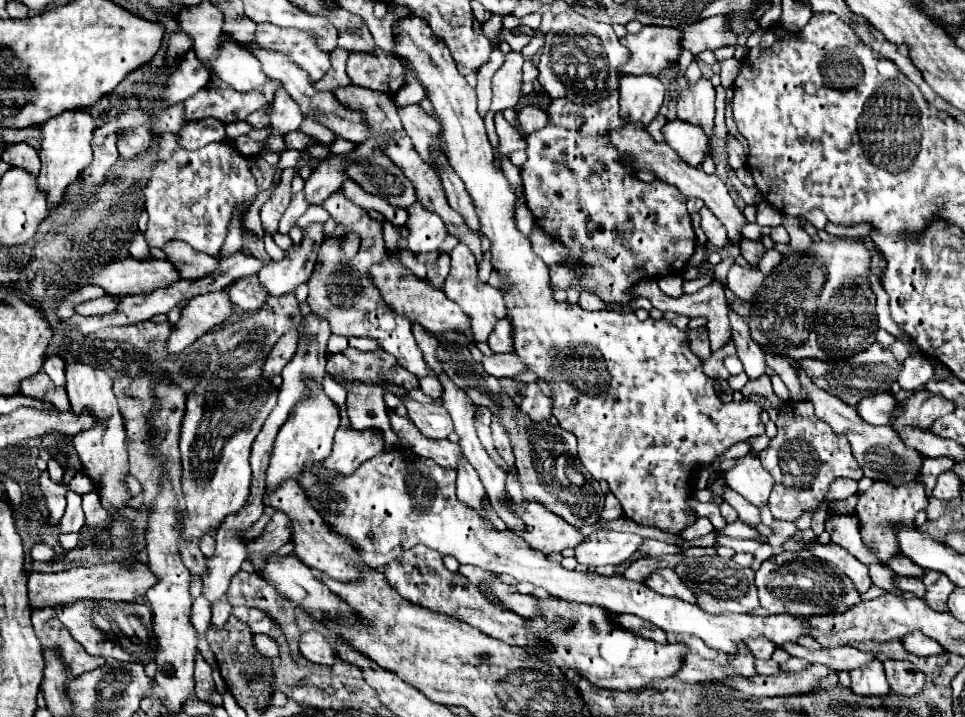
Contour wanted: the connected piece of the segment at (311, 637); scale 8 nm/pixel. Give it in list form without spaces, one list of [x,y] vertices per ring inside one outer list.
[[[317,631],[301,633],[299,651],[307,661],[319,663],[319,665],[333,665],[335,659],[337,659],[333,649],[331,649],[331,645],[327,643],[327,639]]]

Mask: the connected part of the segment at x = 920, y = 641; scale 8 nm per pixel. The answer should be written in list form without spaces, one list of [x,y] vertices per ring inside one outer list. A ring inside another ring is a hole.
[[[911,633],[911,637],[903,637],[901,643],[909,653],[923,655],[923,657],[943,651],[943,647],[937,641],[931,641],[931,637],[927,637],[925,633]]]

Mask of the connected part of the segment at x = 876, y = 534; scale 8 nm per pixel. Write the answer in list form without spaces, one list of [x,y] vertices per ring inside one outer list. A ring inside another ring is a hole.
[[[915,477],[911,485],[899,485],[899,489],[891,489],[891,485],[883,485],[883,481],[875,481],[865,493],[859,493],[859,503],[857,503],[857,517],[861,523],[861,533],[865,543],[883,561],[901,553],[893,525],[913,525],[915,515],[925,505],[927,505],[925,485],[921,483],[919,477]]]

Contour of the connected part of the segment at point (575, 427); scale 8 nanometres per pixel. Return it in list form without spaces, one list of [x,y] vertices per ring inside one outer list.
[[[403,17],[393,41],[393,55],[403,67],[415,73],[439,117],[441,149],[473,199],[481,233],[491,241],[491,265],[505,281],[501,293],[507,307],[507,319],[515,329],[515,353],[529,371],[551,387],[553,415],[565,431],[577,437],[581,463],[597,481],[605,479],[609,483],[625,517],[639,525],[659,527],[667,533],[681,533],[695,521],[693,511],[685,505],[685,497],[689,497],[689,493],[685,493],[685,483],[691,483],[691,473],[699,469],[697,463],[717,461],[715,453],[723,453],[731,445],[747,441],[751,435],[765,433],[765,425],[759,417],[761,407],[755,401],[723,403],[717,397],[713,379],[701,373],[701,359],[689,349],[689,331],[681,331],[665,319],[639,321],[635,313],[583,311],[573,303],[557,303],[553,299],[549,267],[533,253],[529,239],[515,225],[517,197],[503,171],[493,163],[493,149],[483,119],[477,113],[475,89],[457,71],[447,45],[431,33],[431,27],[421,17]]]

